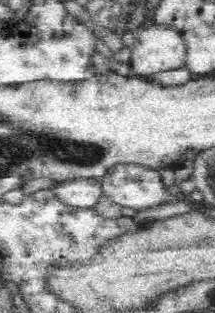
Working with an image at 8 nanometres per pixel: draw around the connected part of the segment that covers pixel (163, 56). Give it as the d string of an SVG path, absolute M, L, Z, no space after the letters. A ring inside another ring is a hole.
M148 23L135 34L129 65L132 74L143 77L159 71L185 67L186 42L176 28Z

